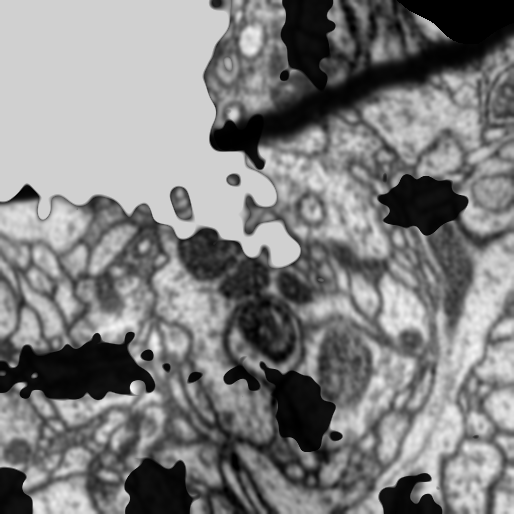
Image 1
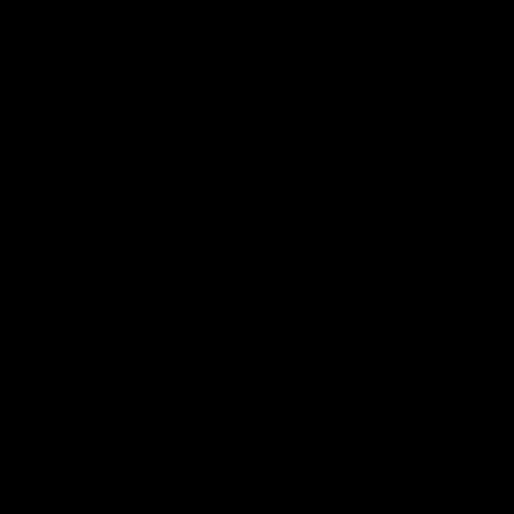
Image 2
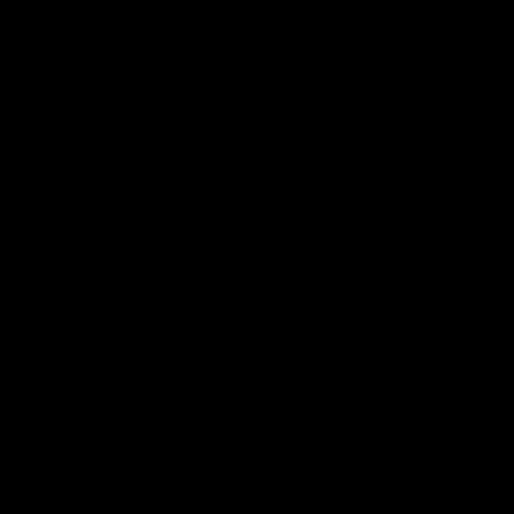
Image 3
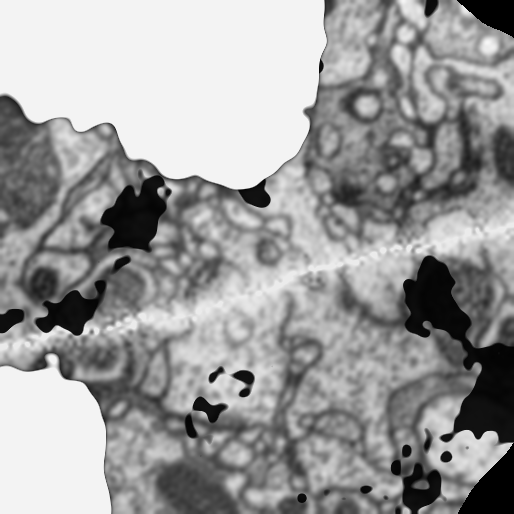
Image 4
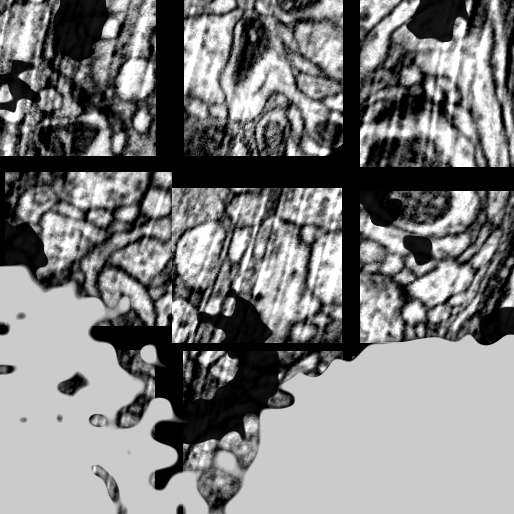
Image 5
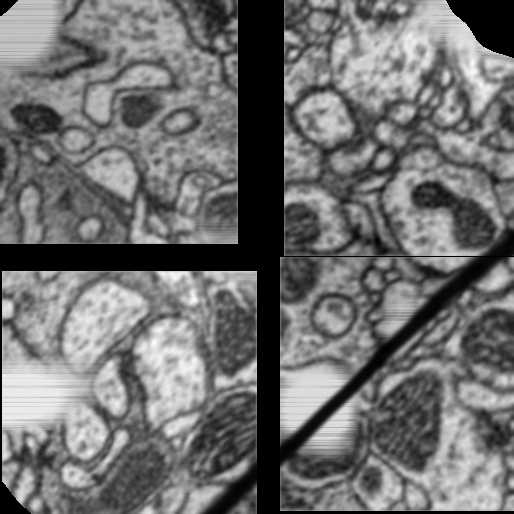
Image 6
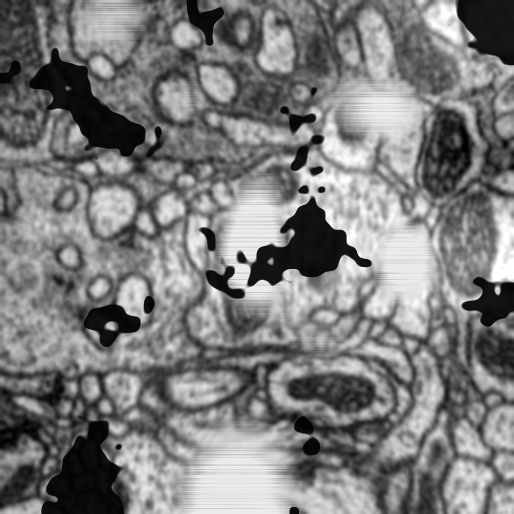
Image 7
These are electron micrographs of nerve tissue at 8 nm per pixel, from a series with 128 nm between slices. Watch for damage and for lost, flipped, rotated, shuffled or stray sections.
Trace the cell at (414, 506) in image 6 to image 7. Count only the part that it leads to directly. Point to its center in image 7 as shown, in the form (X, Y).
(512, 182)

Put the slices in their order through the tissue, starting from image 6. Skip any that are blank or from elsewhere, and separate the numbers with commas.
6, 7, 5, 1, 4

